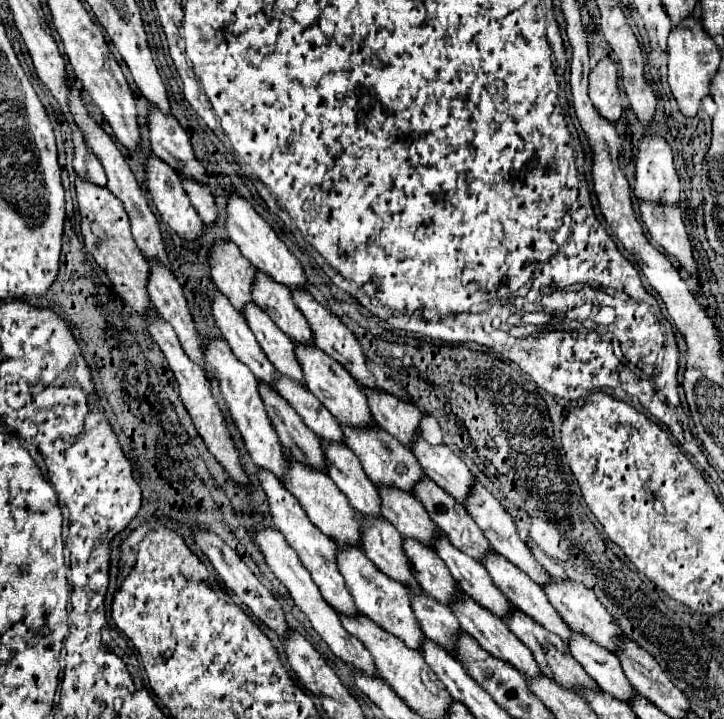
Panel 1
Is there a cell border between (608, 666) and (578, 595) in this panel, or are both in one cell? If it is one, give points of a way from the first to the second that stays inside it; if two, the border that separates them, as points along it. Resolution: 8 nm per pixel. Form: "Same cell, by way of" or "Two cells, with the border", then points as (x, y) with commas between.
Two cells, with the border (569, 628), (574, 629), (575, 631), (579, 631), (580, 634), (588, 635), (591, 639), (593, 639), (593, 641), (600, 643), (609, 651), (614, 652)

